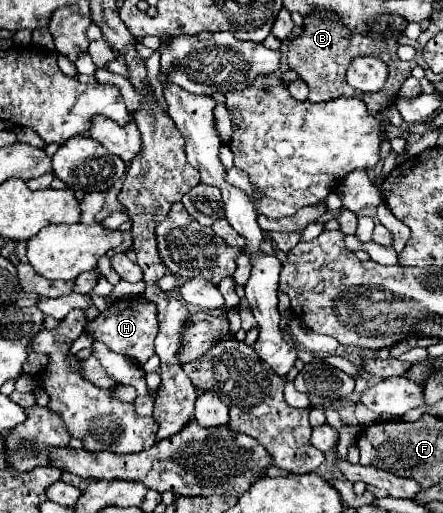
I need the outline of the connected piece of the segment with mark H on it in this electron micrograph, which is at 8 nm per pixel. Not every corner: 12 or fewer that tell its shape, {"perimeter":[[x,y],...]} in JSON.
{"perimeter":[[146,297],[112,301],[86,325],[110,351],[142,365],[158,335]]}

